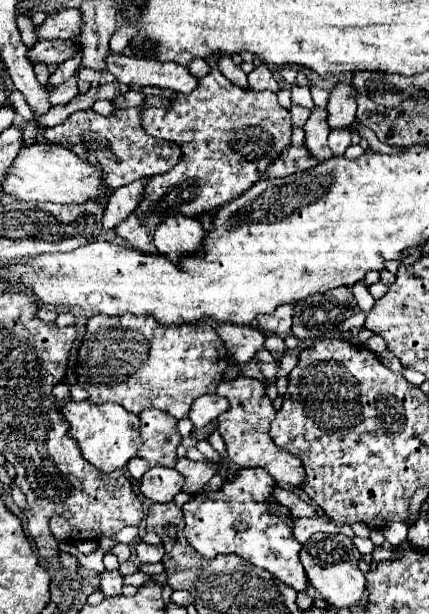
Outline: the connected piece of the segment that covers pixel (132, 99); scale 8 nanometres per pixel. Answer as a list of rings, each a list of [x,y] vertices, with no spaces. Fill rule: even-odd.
[[[128,91],[126,95],[116,97],[116,99],[114,99],[114,105],[116,105],[118,109],[128,109],[128,107],[138,107],[138,105],[142,105],[144,99],[146,99],[146,95],[144,95],[142,91]]]

